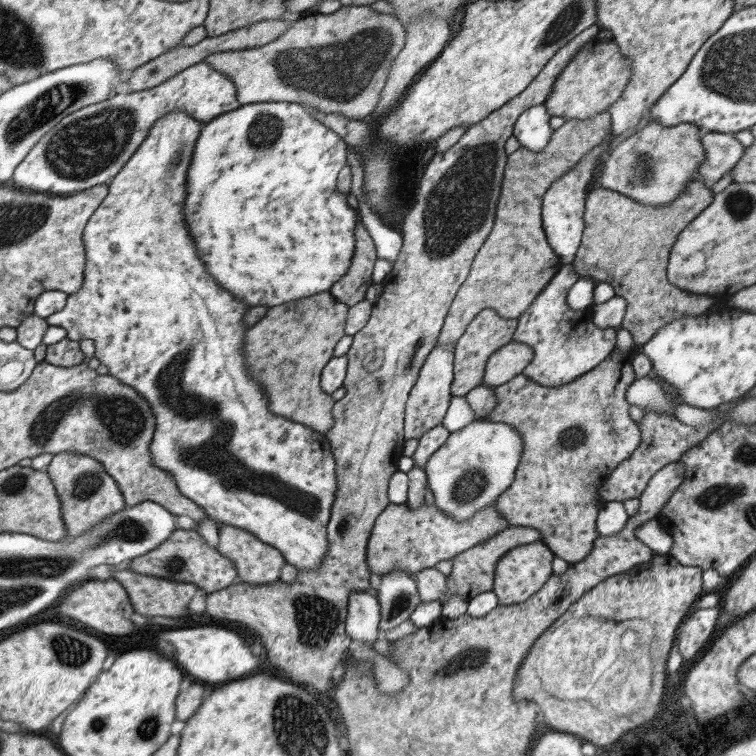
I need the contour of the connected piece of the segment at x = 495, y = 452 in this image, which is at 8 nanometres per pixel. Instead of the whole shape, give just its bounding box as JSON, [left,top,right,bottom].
[425,420,524,521]

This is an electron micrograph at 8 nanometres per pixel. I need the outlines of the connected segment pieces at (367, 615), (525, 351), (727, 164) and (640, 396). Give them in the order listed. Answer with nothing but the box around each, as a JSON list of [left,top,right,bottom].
[[346,590,381,646],[484,341,532,387],[699,131,747,181],[626,376,683,416]]

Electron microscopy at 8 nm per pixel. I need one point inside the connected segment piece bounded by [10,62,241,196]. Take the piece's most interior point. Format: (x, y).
(89, 147)

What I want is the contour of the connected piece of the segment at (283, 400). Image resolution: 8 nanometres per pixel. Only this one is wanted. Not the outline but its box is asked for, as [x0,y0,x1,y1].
[244,291,348,434]

